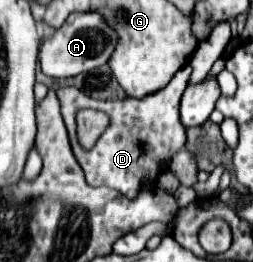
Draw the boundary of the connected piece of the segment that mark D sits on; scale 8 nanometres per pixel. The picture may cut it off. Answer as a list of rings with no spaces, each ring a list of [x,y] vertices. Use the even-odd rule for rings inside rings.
[[[182,67],[174,79],[160,91],[146,95],[142,99],[122,99],[122,101],[98,101],[86,97],[76,87],[58,89],[58,99],[62,105],[62,117],[68,127],[72,151],[86,173],[86,183],[92,187],[106,185],[120,191],[124,197],[134,199],[142,185],[152,185],[162,167],[168,163],[170,155],[182,149],[186,141],[186,129],[178,119],[180,97],[188,85],[192,67]],[[80,109],[98,109],[104,111],[110,119],[110,127],[100,135],[92,149],[84,149],[76,133],[76,115]]]

